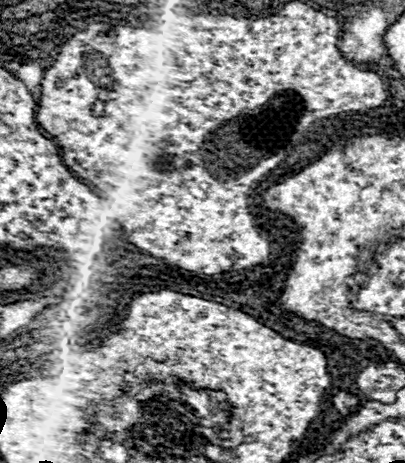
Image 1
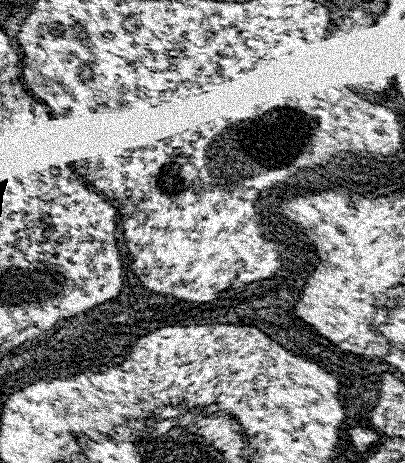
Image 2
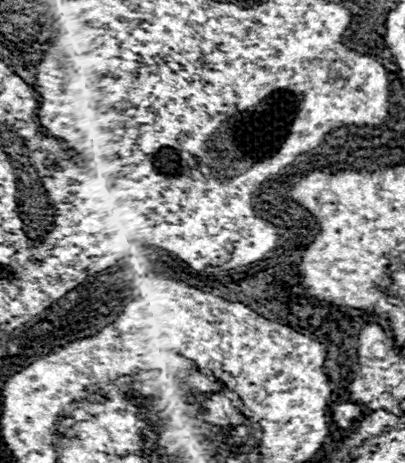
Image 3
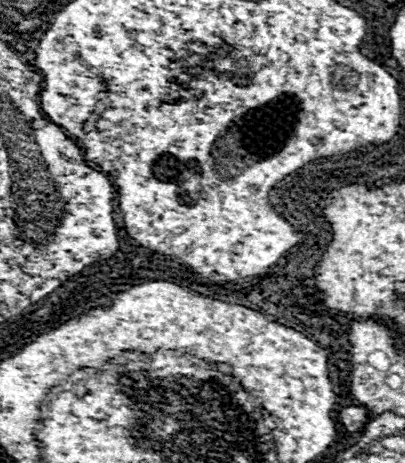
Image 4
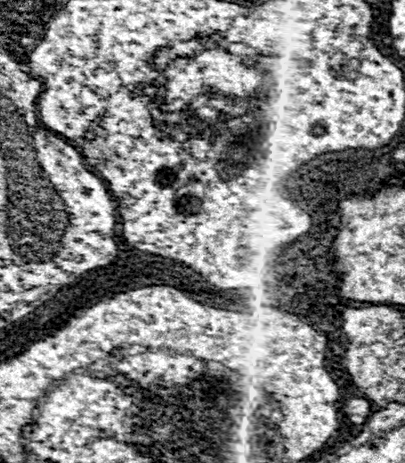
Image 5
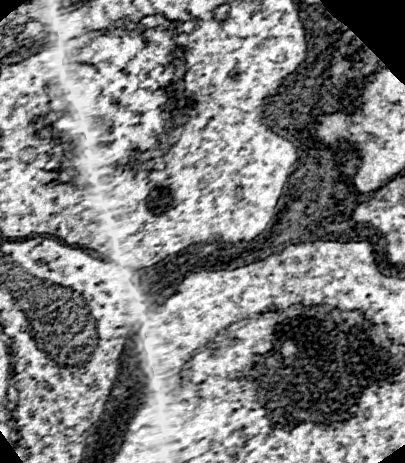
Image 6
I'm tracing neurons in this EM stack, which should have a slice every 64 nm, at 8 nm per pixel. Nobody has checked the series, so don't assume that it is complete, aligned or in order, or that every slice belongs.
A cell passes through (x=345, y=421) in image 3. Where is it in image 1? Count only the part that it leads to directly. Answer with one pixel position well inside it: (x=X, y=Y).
(x=346, y=402)

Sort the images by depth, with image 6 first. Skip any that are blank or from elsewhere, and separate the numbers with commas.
6, 5, 4, 3, 2, 1

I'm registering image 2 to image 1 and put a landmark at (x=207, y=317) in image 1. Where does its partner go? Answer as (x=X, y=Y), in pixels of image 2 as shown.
(x=209, y=345)

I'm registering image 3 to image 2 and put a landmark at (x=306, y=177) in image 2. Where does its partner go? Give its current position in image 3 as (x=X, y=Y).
(x=292, y=160)

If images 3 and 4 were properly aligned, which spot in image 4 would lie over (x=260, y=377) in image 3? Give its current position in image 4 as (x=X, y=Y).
(x=266, y=377)

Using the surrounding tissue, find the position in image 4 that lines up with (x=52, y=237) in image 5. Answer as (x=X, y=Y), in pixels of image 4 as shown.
(x=53, y=228)

